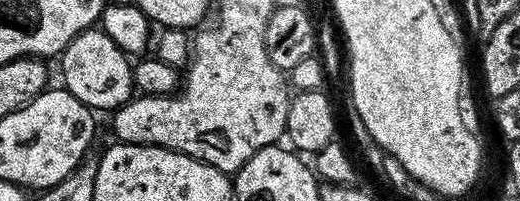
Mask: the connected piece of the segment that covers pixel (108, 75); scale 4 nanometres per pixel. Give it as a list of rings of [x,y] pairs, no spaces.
[[[100,27],[87,28],[75,38],[71,38],[71,42],[61,52],[59,63],[61,63],[62,80],[60,80],[60,83],[65,91],[71,93],[75,98],[79,98],[79,102],[83,102],[88,108],[94,110],[102,108],[106,114],[109,114],[118,108],[122,108],[128,100],[134,99],[133,64],[130,57]]]

